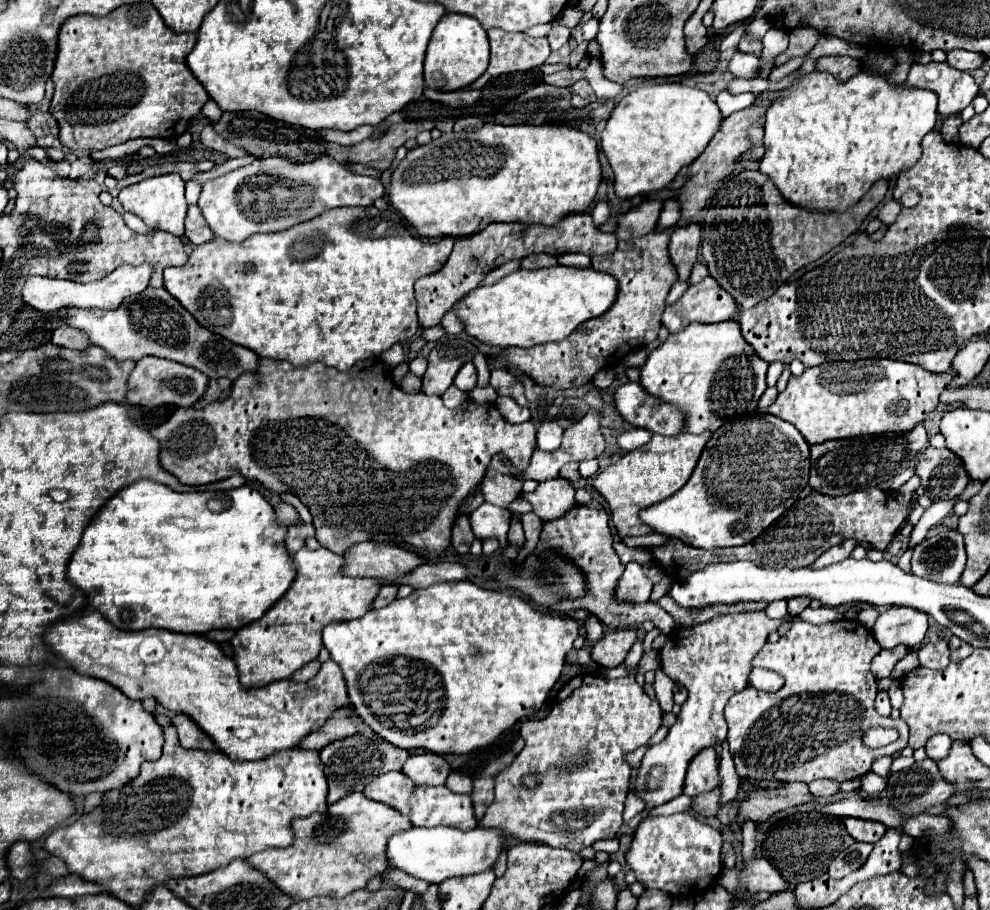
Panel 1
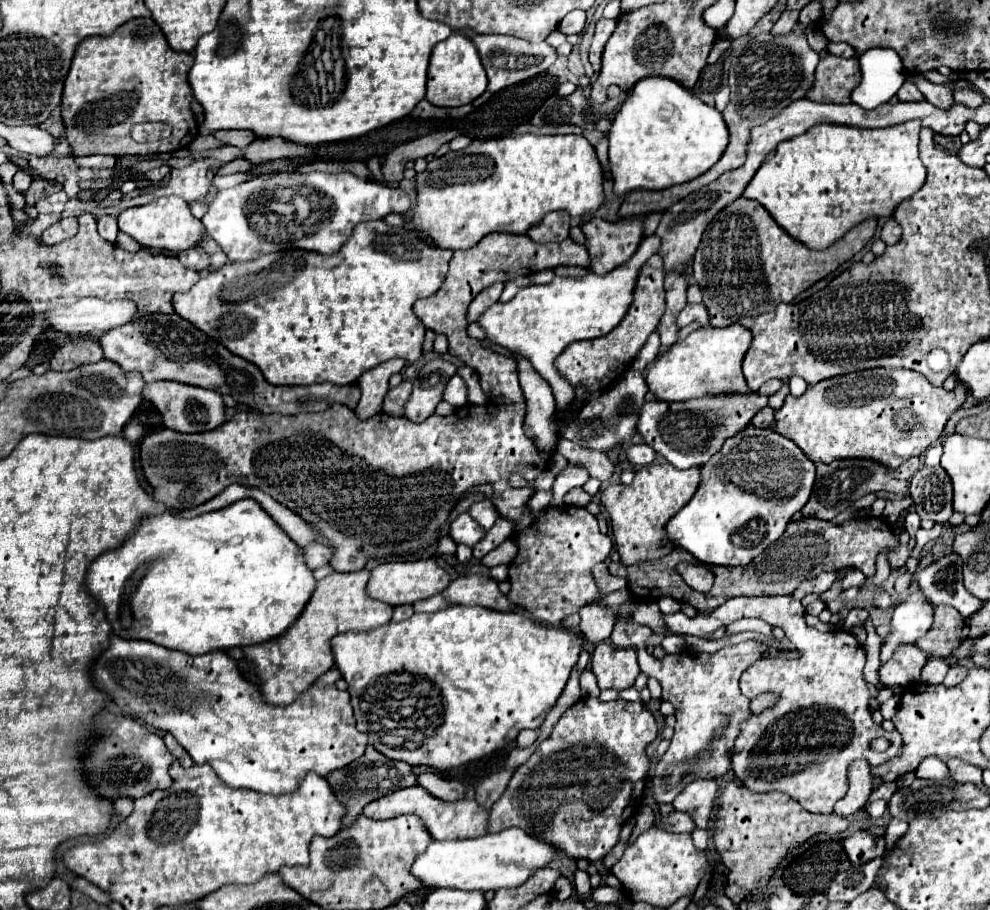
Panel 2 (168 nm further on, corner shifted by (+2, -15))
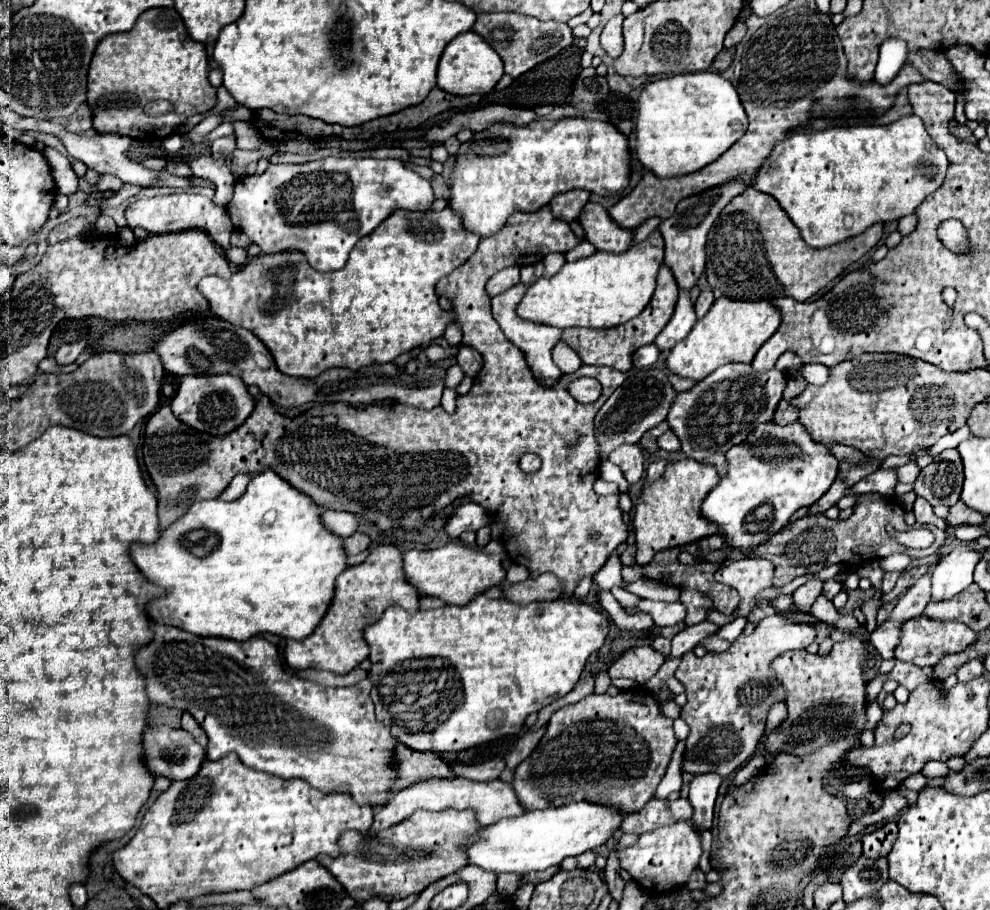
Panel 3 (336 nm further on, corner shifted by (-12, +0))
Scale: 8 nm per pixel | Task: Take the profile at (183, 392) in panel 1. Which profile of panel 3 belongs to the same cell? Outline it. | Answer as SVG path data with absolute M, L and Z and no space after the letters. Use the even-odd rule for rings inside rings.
M232 374L182 376L178 392L170 406L172 406L174 416L178 420L182 420L184 424L188 424L196 430L202 430L202 432L210 432L214 436L222 436L222 434L236 430L250 416L250 412L254 410L254 398L250 396L250 392L242 384L242 380Z

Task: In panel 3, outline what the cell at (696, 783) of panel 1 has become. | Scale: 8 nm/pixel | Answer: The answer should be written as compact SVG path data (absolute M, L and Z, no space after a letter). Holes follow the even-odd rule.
M714 772L694 776L694 780L690 782L688 800L694 808L692 820L696 820L698 830L708 830L712 826L714 802L716 802L720 784L722 784L722 776L716 776Z

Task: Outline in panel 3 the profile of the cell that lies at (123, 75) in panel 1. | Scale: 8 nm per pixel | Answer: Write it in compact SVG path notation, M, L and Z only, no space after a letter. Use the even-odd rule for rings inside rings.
M174 8L146 10L138 16L132 30L104 36L94 50L86 92L94 130L98 134L120 134L142 142L172 136L182 122L214 108L216 90L208 82L208 72L204 44L190 38L180 14ZM156 98L174 102L176 110L158 118L146 116L144 104Z

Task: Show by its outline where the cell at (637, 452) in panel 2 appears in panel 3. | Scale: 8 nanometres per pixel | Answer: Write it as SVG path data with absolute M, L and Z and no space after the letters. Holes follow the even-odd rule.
M668 430L658 438L658 446L666 452L676 452L680 448L680 440L676 438L676 434L672 430Z

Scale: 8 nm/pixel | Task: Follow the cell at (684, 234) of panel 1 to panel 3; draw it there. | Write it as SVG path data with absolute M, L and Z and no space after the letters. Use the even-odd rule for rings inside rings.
M680 290L676 310L674 310L670 322L664 326L664 330L656 336L656 340L654 340L656 346L660 350L670 350L674 344L678 344L680 340L684 340L688 336L688 332L692 330L696 320L698 318L694 314L694 304L690 300L690 292Z

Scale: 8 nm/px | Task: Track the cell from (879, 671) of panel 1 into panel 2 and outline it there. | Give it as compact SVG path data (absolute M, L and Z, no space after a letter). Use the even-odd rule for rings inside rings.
M900 645L894 655L880 667L880 681L884 685L910 685L920 681L920 671L930 659L928 653L916 645Z

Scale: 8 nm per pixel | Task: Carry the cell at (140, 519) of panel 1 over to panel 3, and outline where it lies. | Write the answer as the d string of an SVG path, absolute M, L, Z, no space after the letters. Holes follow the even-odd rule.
M272 470L256 474L250 480L246 492L238 500L232 500L232 502L202 500L202 502L192 504L192 508L184 516L180 516L180 520L172 522L154 544L134 542L130 546L130 558L134 560L134 564L138 566L138 570L142 572L142 576L148 582L166 590L164 596L150 598L150 602L146 604L146 614L152 622L168 624L168 626L174 626L174 628L180 628L180 630L186 630L186 632L198 634L198 636L222 636L222 638L230 638L230 640L248 640L248 638L262 634L262 632L272 632L272 634L278 634L282 638L294 638L294 640L306 638L320 624L320 618L326 614L330 600L334 596L334 578L346 568L346 554L342 550L342 538L330 534L322 526L320 508L308 496L300 494L296 488L286 484L286 480L282 480Z

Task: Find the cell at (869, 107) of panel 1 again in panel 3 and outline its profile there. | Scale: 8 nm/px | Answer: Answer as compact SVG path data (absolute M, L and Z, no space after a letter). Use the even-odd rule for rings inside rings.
M910 114L888 126L834 126L810 134L796 132L782 140L782 144L776 144L768 158L768 168L758 172L754 188L778 200L808 246L824 248L856 236L876 222L890 222L912 214L942 184L946 166L946 154L934 144L922 120Z

